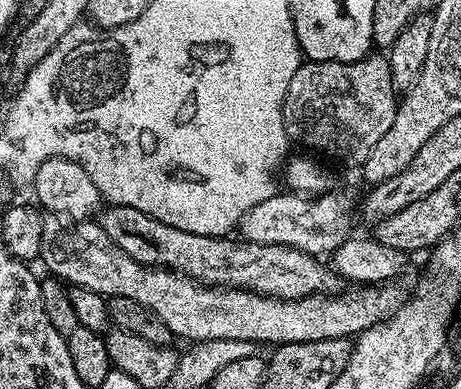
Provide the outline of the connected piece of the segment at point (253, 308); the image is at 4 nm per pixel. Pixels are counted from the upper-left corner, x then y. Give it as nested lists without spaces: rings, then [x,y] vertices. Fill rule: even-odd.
[[[54,214],[43,221],[39,254],[41,264],[51,271],[48,273],[54,279],[68,286],[95,291],[104,298],[133,298],[141,302],[141,306],[149,306],[149,310],[169,326],[172,337],[179,339],[180,336],[186,342],[257,338],[260,345],[278,346],[329,338],[354,338],[369,330],[369,326],[377,326],[390,318],[405,299],[405,293],[395,282],[359,286],[351,290],[355,292],[320,294],[296,300],[258,296],[256,292],[240,288],[212,288],[209,284],[197,284],[188,276],[171,272],[168,268],[145,266],[129,258],[129,254],[125,254],[125,250],[121,250],[121,246],[117,246],[117,242],[113,242],[94,219],[68,222]]]

